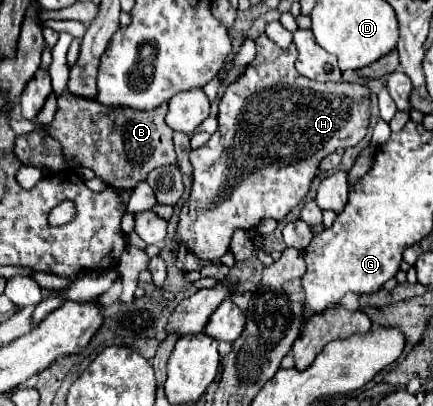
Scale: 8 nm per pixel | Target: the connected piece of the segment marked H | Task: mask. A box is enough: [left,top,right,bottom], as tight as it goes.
[174,34,368,262]

